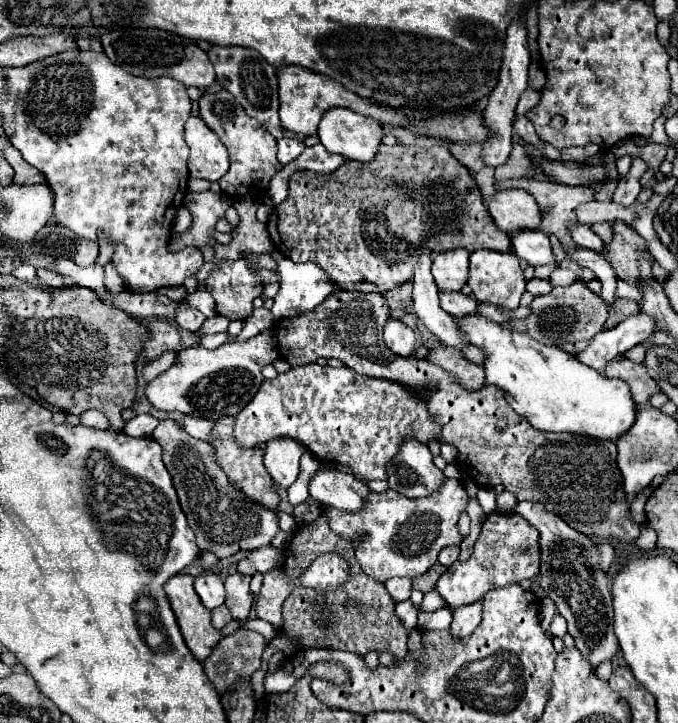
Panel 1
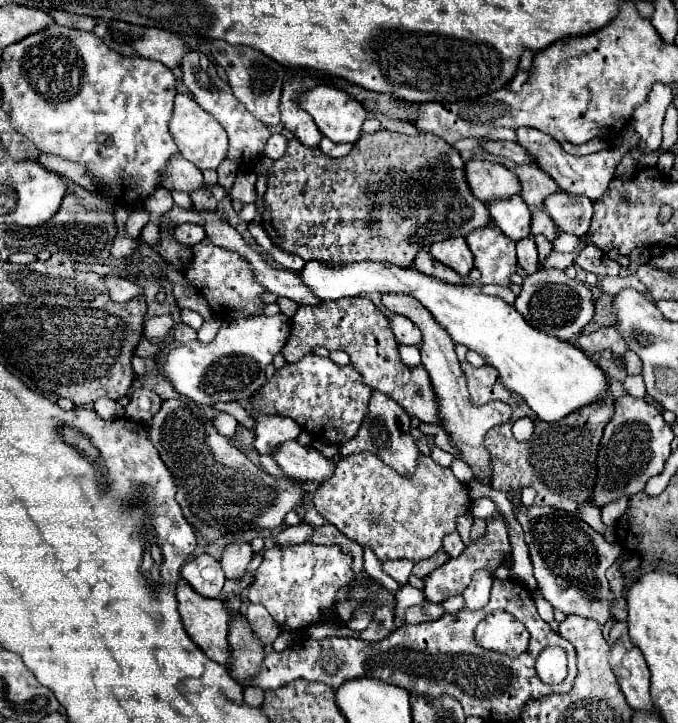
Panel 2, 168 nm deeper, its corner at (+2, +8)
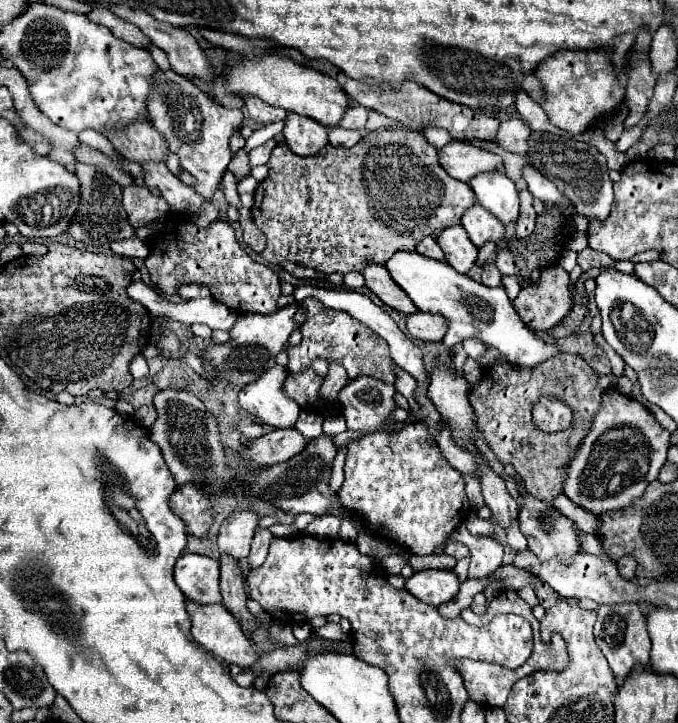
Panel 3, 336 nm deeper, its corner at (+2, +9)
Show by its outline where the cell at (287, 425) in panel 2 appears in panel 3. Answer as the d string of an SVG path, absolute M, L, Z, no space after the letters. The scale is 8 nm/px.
M274 365L268 369L256 383L250 383L240 391L240 407L256 421L272 429L294 427L300 415L300 407L282 391L282 381L286 375L286 367Z

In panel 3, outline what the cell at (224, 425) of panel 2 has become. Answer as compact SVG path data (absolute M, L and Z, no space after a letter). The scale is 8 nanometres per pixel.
M252 419L241 421L237 428L248 439L256 439L264 435L263 426Z

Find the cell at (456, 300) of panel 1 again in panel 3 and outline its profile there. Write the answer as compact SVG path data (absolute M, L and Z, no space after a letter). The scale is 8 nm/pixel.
M424 237L420 243L418 243L418 247L416 247L416 253L420 253L420 255L426 255L426 257L430 257L430 259L438 259L438 261L444 261L444 253L442 253L442 249L438 247L438 243L434 241L434 237Z

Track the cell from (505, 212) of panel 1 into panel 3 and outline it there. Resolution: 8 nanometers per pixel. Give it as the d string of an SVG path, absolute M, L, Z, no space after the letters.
M452 141L444 149L440 149L440 165L450 177L470 183L470 179L480 173L500 171L502 159L466 141Z

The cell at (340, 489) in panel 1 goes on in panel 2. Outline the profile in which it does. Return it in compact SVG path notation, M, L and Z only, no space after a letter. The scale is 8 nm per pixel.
M298 440L280 444L280 448L272 452L272 458L276 460L276 464L282 468L286 476L302 480L302 482L328 480L334 472L332 460L324 458L312 446L298 444Z

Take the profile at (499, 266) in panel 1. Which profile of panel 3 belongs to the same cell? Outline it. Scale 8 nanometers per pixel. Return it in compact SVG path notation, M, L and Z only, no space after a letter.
M474 203L462 217L462 227L468 231L470 241L480 249L488 241L496 247L506 245L506 229L504 225L490 215L480 203Z

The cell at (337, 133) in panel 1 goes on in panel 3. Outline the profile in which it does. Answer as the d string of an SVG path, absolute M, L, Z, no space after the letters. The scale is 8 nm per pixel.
M278 55L252 57L252 59L242 57L242 61L244 63L240 63L238 67L224 65L224 73L230 83L228 89L236 95L246 93L246 95L260 97L268 105L282 107L282 109L298 113L298 115L306 115L306 117L322 123L324 127L338 127L342 117L346 115L346 111L350 109L350 99L348 99L346 91L342 89L342 85L336 79L332 79L320 71L296 65L292 59L278 57Z

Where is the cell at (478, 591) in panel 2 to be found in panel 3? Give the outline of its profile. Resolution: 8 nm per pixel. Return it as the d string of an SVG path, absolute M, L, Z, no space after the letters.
M460 525L456 531L452 531L452 535L448 539L460 541L470 549L470 555L472 555L470 569L468 569L470 581L488 583L488 579L494 575L494 571L502 565L504 549L492 537L474 537L466 531L464 525Z

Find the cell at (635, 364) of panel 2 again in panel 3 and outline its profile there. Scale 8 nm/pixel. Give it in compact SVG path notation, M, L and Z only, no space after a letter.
M600 335L598 337L598 341L602 343L602 347L604 347L604 353L608 355L608 359L610 359L610 365L612 365L612 373L616 375L616 377L620 377L622 373L624 373L624 367L626 367L626 363L624 363L624 359L616 353L616 351L612 351L610 347L608 347L608 343L604 343L604 337Z

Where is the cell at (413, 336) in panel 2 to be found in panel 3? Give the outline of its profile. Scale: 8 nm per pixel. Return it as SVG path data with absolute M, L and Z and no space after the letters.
M416 313L406 317L406 329L414 339L420 341L442 341L446 323L438 315L428 315L428 313Z

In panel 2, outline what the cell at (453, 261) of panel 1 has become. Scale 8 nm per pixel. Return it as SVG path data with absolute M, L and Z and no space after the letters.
M448 238L436 242L430 246L430 254L436 256L436 260L440 260L442 264L450 266L462 278L468 276L468 272L474 268L474 256L464 238Z

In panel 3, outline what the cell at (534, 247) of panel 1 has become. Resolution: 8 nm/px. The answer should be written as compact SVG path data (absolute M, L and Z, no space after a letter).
M500 171L478 175L470 181L478 203L486 207L502 225L516 223L520 215L520 201L514 183Z

